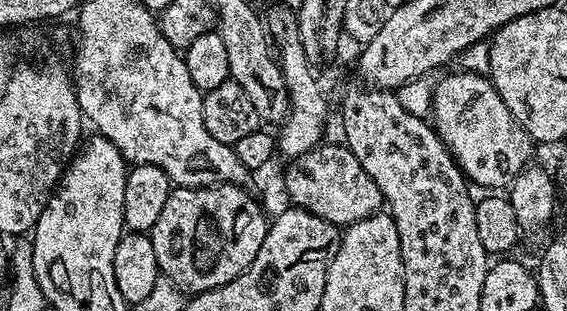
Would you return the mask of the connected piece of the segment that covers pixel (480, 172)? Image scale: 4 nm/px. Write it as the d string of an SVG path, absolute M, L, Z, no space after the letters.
M456 71L433 84L431 123L437 129L438 136L449 149L453 159L456 160L457 167L474 185L477 183L479 187L485 188L481 190L508 189L514 178L524 168L530 167L532 160L529 159L533 156L535 142L527 134L527 130L523 130L523 126L519 126L519 122L515 122L511 110L507 110L503 98L499 98L493 81L489 79L488 75L480 72Z

